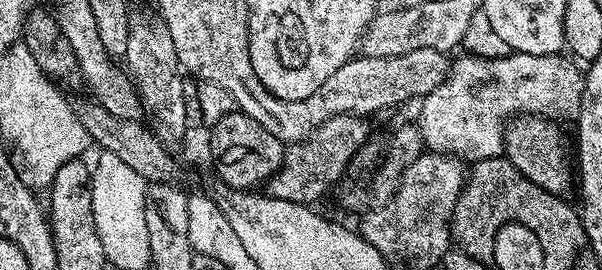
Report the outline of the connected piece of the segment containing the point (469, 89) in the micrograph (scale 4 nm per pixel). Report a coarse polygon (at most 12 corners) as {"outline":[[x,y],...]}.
{"outline":[[572,57],[498,59],[499,90],[452,73],[418,103],[424,147],[497,158],[512,116],[574,119]]}

